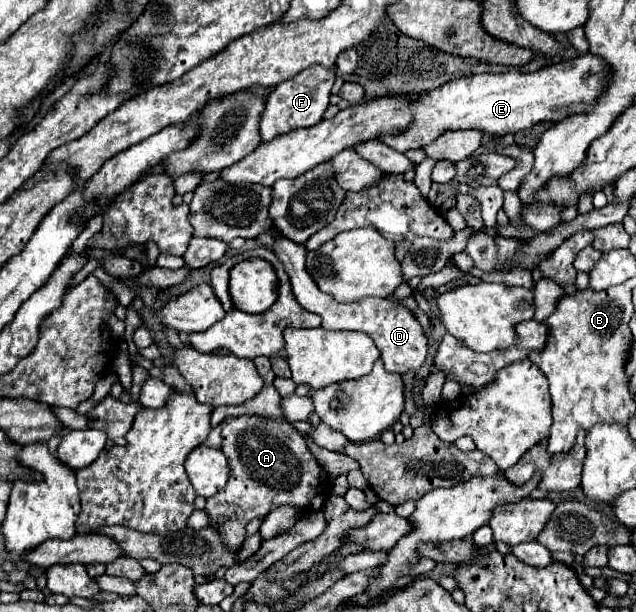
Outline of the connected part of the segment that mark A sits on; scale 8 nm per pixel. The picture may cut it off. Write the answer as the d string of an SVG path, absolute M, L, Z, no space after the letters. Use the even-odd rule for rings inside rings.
M240 415L240 417L226 417L222 421L222 453L228 459L230 465L230 477L224 489L220 489L216 495L206 499L204 511L210 517L210 527L218 531L220 541L228 549L236 549L246 539L246 525L256 519L268 515L274 507L280 505L296 505L306 511L318 511L324 507L326 499L332 493L332 479L330 475L318 465L314 455L310 453L306 439L294 429L292 423L284 419L266 419L258 415Z

